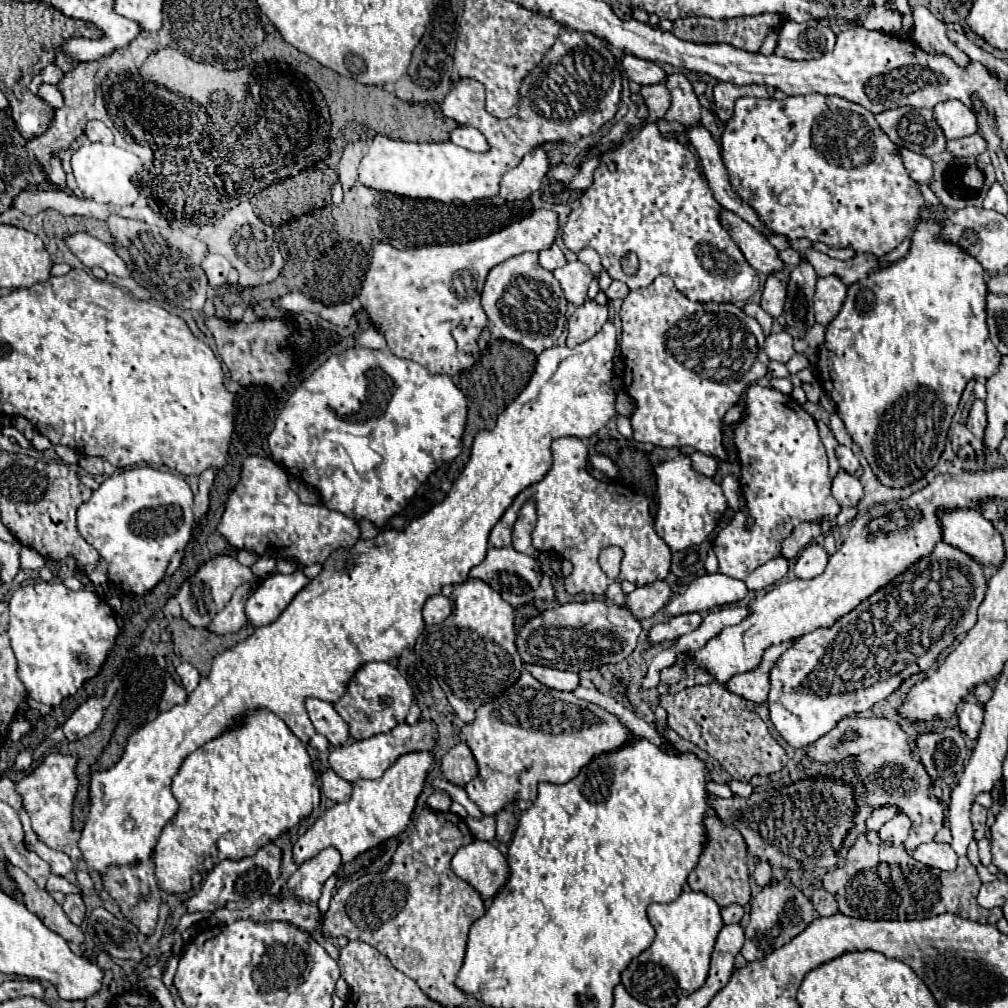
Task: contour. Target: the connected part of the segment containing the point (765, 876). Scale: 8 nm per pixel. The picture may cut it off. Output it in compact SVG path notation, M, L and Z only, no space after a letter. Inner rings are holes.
M759 861L755 865L755 871L753 871L753 879L759 887L765 887L769 883L769 879L773 877L773 871L771 871L771 865L767 861Z

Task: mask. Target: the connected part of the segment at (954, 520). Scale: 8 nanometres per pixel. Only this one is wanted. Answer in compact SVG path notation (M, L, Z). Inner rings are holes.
M975 509L939 511L943 541L969 553L983 565L1001 565L1005 549L1001 533Z

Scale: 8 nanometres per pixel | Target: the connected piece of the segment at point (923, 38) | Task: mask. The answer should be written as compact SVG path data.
M915 7L913 21L915 21L913 35L915 35L917 45L923 51L951 55L951 59L955 59L955 63L959 63L959 67L967 67L969 57L963 51L959 51L955 45L951 45L947 35L945 35L945 31L953 25L947 25L947 23L941 23L939 19L935 19L927 7Z

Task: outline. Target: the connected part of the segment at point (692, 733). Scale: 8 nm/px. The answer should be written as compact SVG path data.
M719 683L687 687L675 695L663 695L659 703L669 713L669 727L685 741L695 743L715 757L733 779L751 781L755 775L777 773L787 763L785 749L773 739L765 721L755 711L745 708L743 697L733 695Z

